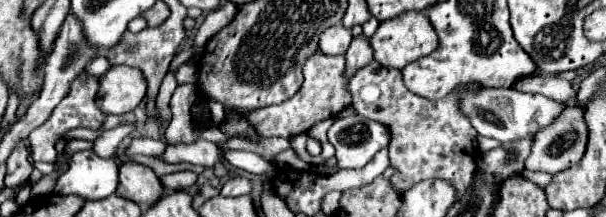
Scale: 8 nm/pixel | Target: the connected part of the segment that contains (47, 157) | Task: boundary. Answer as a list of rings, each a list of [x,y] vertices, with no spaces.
[[[85,70],[71,82],[69,94],[55,106],[53,114],[29,134],[31,142],[31,158],[35,162],[55,162],[55,144],[61,140],[61,136],[73,128],[91,128],[101,130],[107,114],[97,106],[97,90],[99,90],[99,78],[89,76]]]

